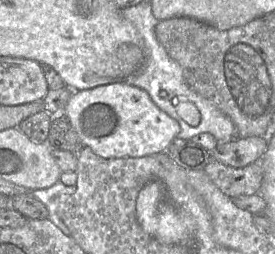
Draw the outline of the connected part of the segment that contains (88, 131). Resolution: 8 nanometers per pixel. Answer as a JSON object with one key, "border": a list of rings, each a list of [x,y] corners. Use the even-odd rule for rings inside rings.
{"border":[[[115,82],[86,90],[65,86],[72,96],[64,115],[83,144],[103,158],[143,157],[164,153],[178,137],[179,123],[162,111],[143,89],[129,82]]]}

